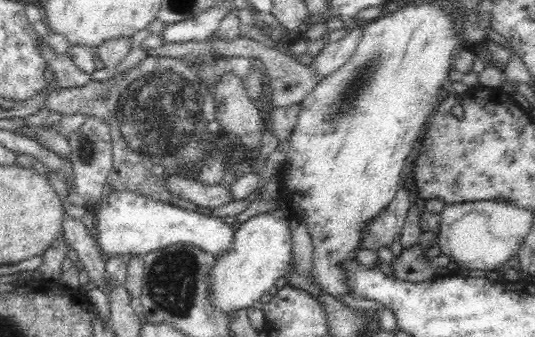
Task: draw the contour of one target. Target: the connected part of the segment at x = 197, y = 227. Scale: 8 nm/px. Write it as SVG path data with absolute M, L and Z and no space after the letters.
M112 191L101 198L93 207L97 228L95 244L105 257L117 256L128 258L129 255L146 254L175 243L201 247L207 253L219 257L231 249L233 243L233 225L228 225L222 218L211 213L188 211L171 205L149 199L134 191Z

